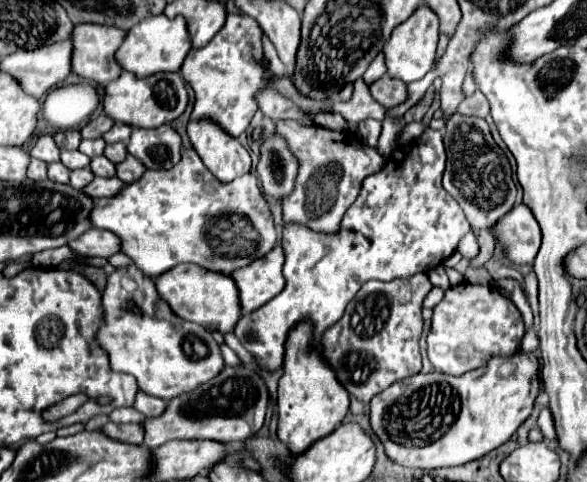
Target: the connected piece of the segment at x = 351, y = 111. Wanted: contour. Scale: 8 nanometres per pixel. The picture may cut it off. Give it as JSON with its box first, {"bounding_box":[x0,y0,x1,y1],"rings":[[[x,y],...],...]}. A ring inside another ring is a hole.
{"bounding_box":[332,78,387,123],"rings":[[[362,78],[354,82],[351,101],[335,102],[332,106],[332,112],[341,113],[349,123],[359,123],[369,117],[381,121],[387,113],[377,101],[371,99],[369,87]]]}

